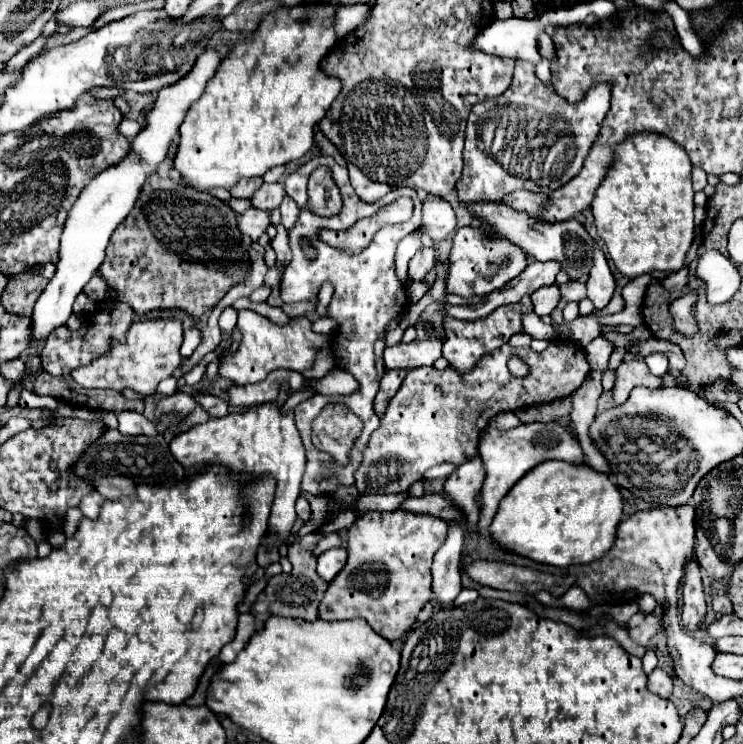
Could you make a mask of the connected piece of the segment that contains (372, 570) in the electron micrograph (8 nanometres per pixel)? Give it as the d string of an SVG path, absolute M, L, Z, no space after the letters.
M367 512L357 518L349 528L349 560L345 568L329 584L325 598L319 604L319 618L323 620L347 620L363 618L369 626L393 642L403 638L415 624L419 610L431 600L431 562L439 546L447 538L449 524L441 518L429 514L411 514L411 512Z

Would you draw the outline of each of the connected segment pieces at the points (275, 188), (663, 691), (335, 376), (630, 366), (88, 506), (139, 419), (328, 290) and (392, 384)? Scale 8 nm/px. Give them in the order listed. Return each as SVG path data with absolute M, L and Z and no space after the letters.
M275 182L275 184L263 184L255 196L251 198L251 206L257 210L273 210L281 204L281 198L285 196L283 184Z
M655 668L655 670L649 674L649 684L647 684L647 688L649 688L653 694L661 696L661 698L669 698L669 696L671 696L671 690L673 690L673 680L669 678L669 674L667 674L665 670Z
M333 368L327 376L313 380L311 384L319 394L351 394L353 390L357 390L357 380L341 368Z
M625 360L617 368L617 382L613 388L615 404L625 404L625 400L629 398L629 392L635 386L659 388L659 386L663 386L663 378L653 376L643 360Z
M91 492L89 496L85 496L85 498L81 500L79 510L83 512L85 518L95 520L95 518L99 516L99 508L101 508L101 504L103 504L103 498L101 498L97 492Z
M119 412L117 418L119 418L119 430L125 436L137 436L137 434L157 436L155 426L143 414L137 414L137 412Z
M325 282L321 286L321 289L317 296L318 303L316 308L319 315L323 315L323 312L327 311L327 307L331 301L331 298L334 292L334 288L332 287L333 286L329 282Z
M387 370L385 376L381 378L381 386L379 386L379 392L375 396L375 410L379 416L383 416L389 400L395 396L395 392L399 390L403 378L405 378L407 370Z

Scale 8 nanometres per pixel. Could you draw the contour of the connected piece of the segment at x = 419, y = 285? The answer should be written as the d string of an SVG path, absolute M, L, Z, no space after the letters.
M414 281L408 286L408 299L411 304L416 304L428 291L428 286L422 281Z

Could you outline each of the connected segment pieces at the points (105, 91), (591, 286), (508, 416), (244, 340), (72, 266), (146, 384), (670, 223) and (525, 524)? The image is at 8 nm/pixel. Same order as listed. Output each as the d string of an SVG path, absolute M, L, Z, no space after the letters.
M91 88L89 94L97 96L101 100L115 100L117 96L123 94L123 88Z
M595 244L593 264L587 280L587 298L593 302L595 309L601 310L609 304L613 292L615 292L615 278L607 266L603 250Z
M503 412L503 414L497 414L497 416L493 418L493 424L495 424L497 428L501 428L501 430L509 430L509 428L519 426L521 420L519 420L513 412Z
M239 310L237 316L239 316L237 328L241 332L239 348L233 354L225 356L219 364L219 374L233 384L257 384L257 382L265 380L265 376L277 368L305 372L313 366L315 350L319 346L325 346L325 342L327 342L325 334L317 334L311 330L311 322L305 316L291 318L289 324L285 324L285 326L275 324L269 318L265 318L253 310Z
M215 50L203 52L197 58L193 70L185 78L181 78L179 82L159 90L159 96L157 96L157 102L155 102L153 110L147 112L147 126L139 132L137 138L131 140L129 156L125 160L121 160L119 166L97 174L97 178L93 178L83 188L77 202L69 210L69 216L67 216L65 226L63 226L59 262L57 262L55 276L49 280L49 284L45 286L43 294L39 296L39 300L35 304L35 310L33 310L33 316L31 316L33 318L33 338L31 338L31 342L37 342L39 338L49 336L55 328L63 326L69 320L69 316L73 314L71 308L73 308L73 302L75 302L77 294L91 280L91 276L95 274L95 270L101 266L101 262L105 258L105 248L109 244L109 238L111 238L113 230L133 210L135 200L139 196L139 190L141 190L143 182L147 180L147 176L157 172L159 164L165 160L165 156L169 152L169 144L177 136L179 126L181 126L187 110L203 94L205 84L209 82L209 78L213 78L221 58L223 56Z
M177 318L137 320L129 326L125 342L115 340L109 352L101 354L87 366L73 370L71 376L83 388L111 388L111 390L131 388L143 396L149 396L157 392L157 384L161 380L169 378L179 368L181 344L183 344L183 326Z
M639 132L615 144L613 162L595 190L591 214L617 270L635 278L651 270L677 270L695 236L693 184L687 152L667 136Z
M549 460L529 470L509 490L499 504L489 534L507 552L539 564L569 568L599 560L613 546L621 508L623 498L609 476L595 472L589 464L573 466L569 462Z

